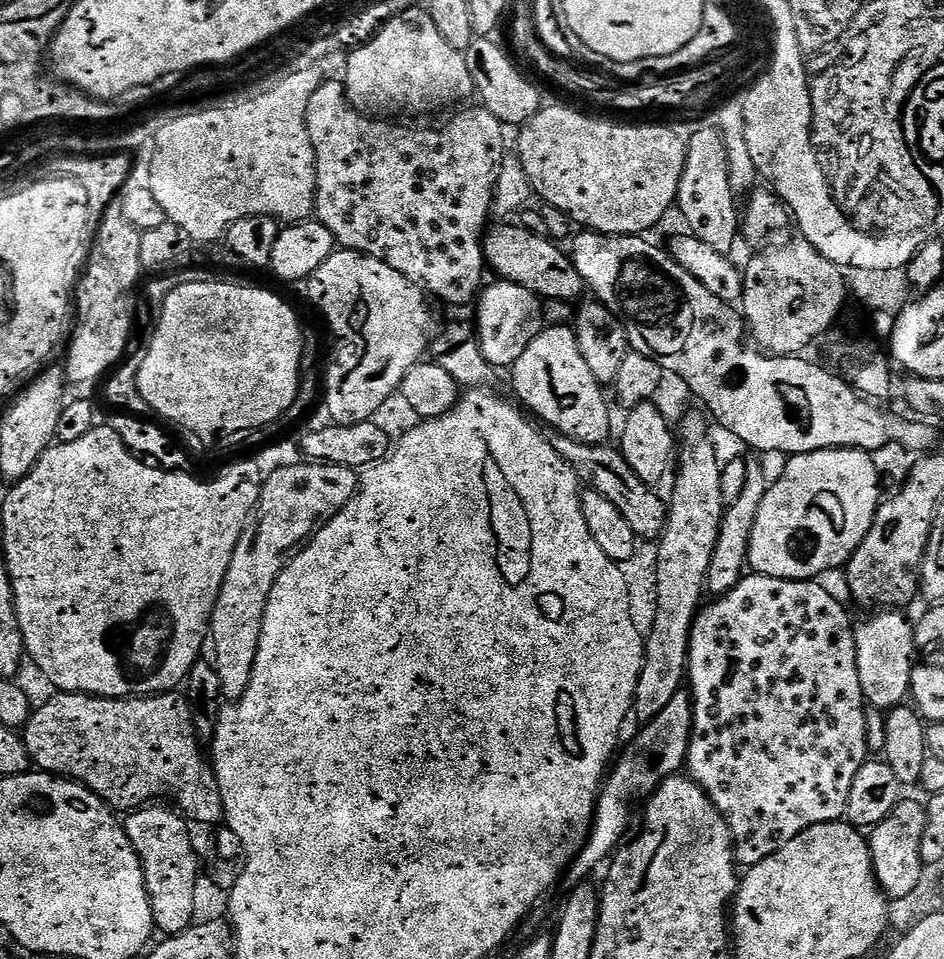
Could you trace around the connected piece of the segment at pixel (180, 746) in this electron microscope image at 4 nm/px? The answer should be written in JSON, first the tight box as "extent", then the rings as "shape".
{"extent":[22,690,223,826],"shape":[[[176,690],[159,696],[127,700],[106,700],[103,696],[86,696],[78,692],[52,695],[56,696],[50,697],[41,708],[39,705],[22,729],[28,755],[39,771],[85,784],[113,810],[135,810],[163,801],[160,800],[163,796],[169,796],[184,819],[193,825],[216,826],[223,821],[222,794],[218,790],[209,757],[205,749],[204,752],[200,749],[202,741],[196,734],[187,695]]]}

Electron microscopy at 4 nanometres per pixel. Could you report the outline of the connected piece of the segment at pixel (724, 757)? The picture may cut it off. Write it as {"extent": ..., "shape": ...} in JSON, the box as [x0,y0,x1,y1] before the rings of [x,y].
{"extent":[686,574,869,869],"shape":[[[755,574],[745,575],[729,592],[723,596],[713,599],[713,604],[701,607],[696,614],[696,620],[692,623],[692,633],[688,643],[688,670],[686,673],[686,684],[690,689],[692,698],[692,737],[688,747],[688,759],[686,761],[686,772],[699,788],[710,798],[710,802],[722,814],[722,818],[728,823],[728,829],[732,831],[732,843],[736,854],[737,865],[745,869],[753,868],[758,862],[770,858],[786,842],[793,840],[802,830],[806,830],[815,824],[834,824],[843,821],[846,817],[846,802],[850,798],[850,786],[854,786],[854,778],[858,770],[862,770],[865,760],[869,759],[868,743],[866,742],[866,714],[864,713],[866,701],[862,694],[862,686],[858,682],[858,662],[856,661],[856,634],[854,631],[854,620],[848,617],[848,612],[820,585],[816,580],[783,580],[782,578],[770,578],[769,576],[757,576]]]}

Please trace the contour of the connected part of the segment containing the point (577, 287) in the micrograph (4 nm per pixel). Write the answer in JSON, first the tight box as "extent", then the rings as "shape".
{"extent":[482,222,586,301],"shape":[[[500,222],[500,225],[492,233],[490,232],[482,240],[484,258],[487,267],[491,271],[493,268],[499,279],[508,280],[512,284],[535,292],[545,301],[576,299],[579,301],[585,295],[586,285],[583,278],[572,265],[569,253],[565,249],[563,252],[560,249],[563,247],[559,243],[553,242],[548,236],[531,233],[521,226],[511,228],[508,222]]]}

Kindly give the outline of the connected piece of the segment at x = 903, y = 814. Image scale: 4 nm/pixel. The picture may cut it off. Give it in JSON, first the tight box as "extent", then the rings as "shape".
{"extent":[867,798,926,901],"shape":[[[901,798],[870,830],[867,837],[868,849],[872,855],[872,865],[876,881],[879,882],[880,888],[889,901],[904,900],[920,884],[920,879],[924,876],[926,865],[922,858],[922,830],[926,826],[926,814],[924,813],[925,805],[916,800]]]}

